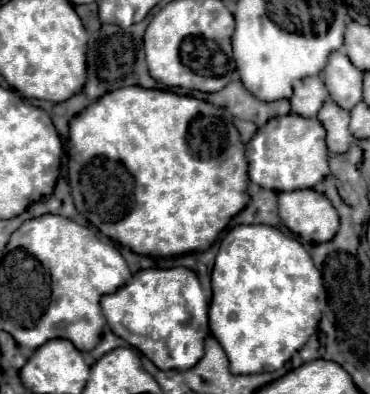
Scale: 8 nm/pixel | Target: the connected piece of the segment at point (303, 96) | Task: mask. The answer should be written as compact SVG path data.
M306 77L304 81L296 81L294 93L290 97L292 113L302 115L302 117L316 117L320 105L326 101L328 89L324 81L316 77Z

